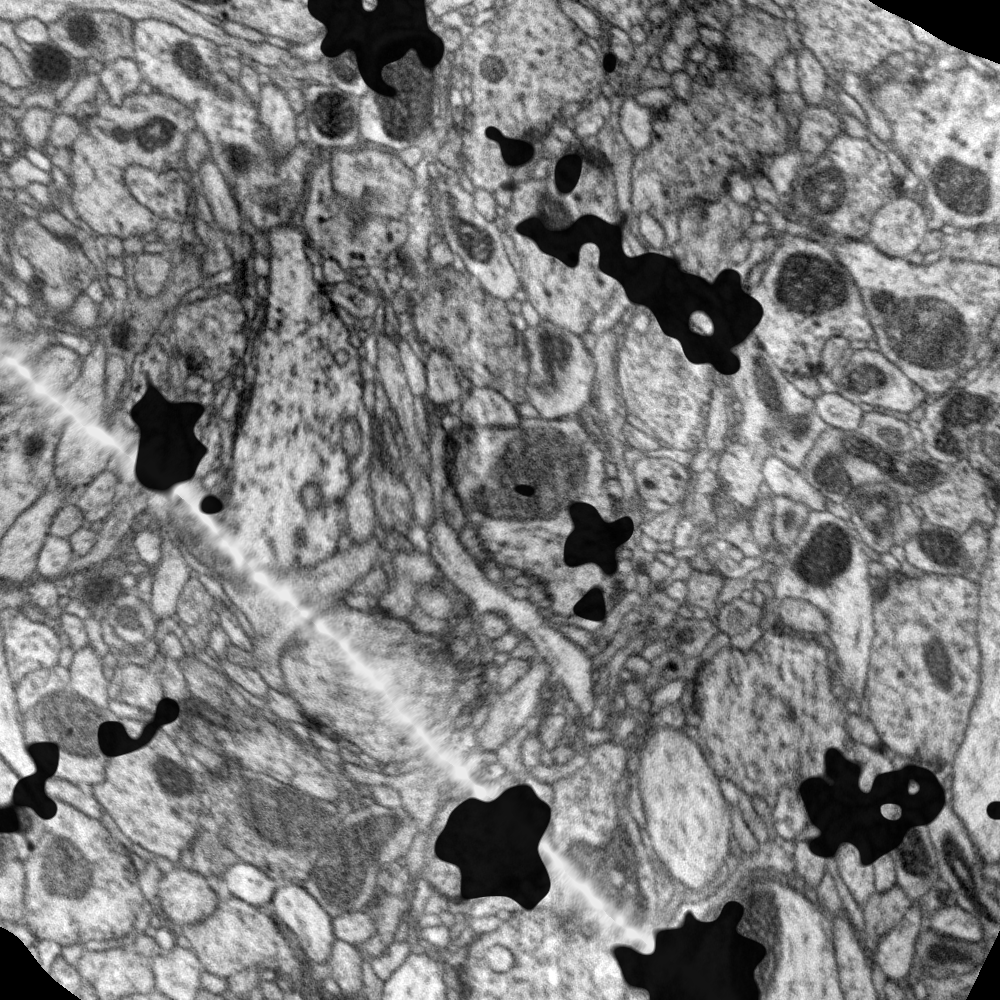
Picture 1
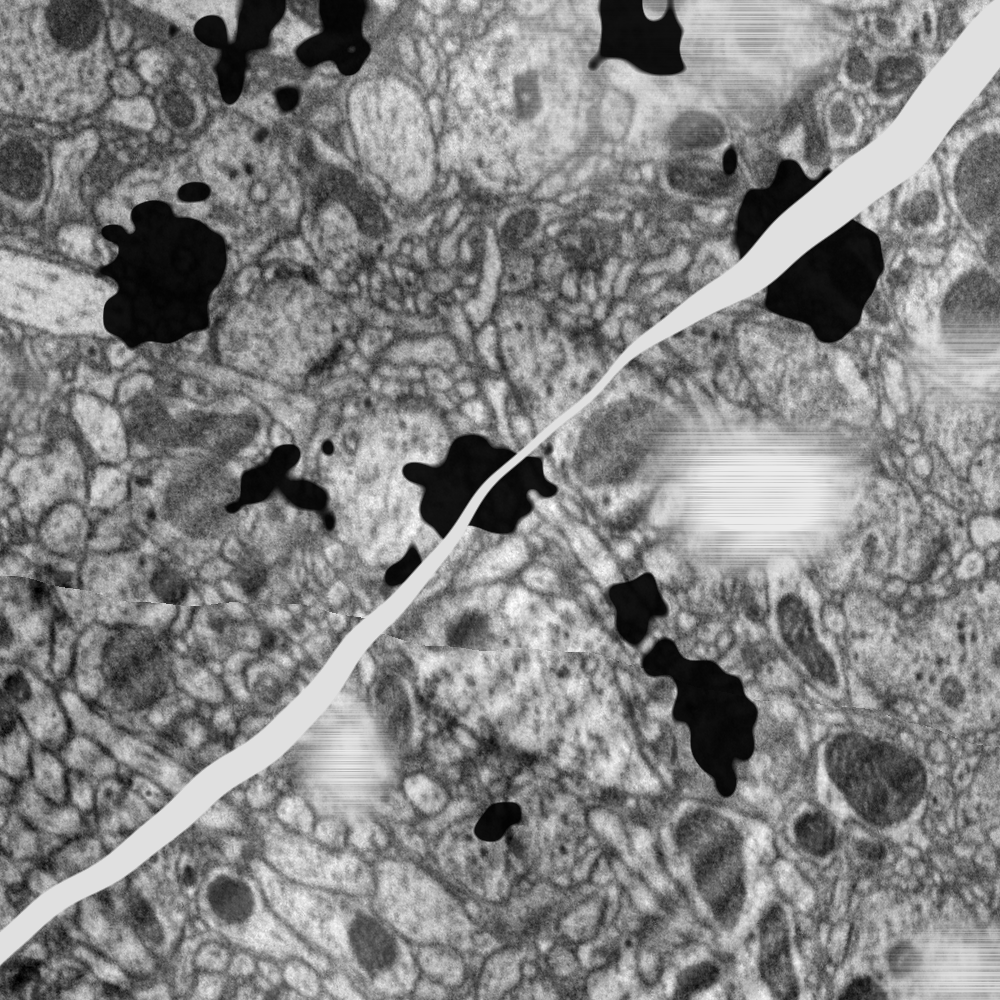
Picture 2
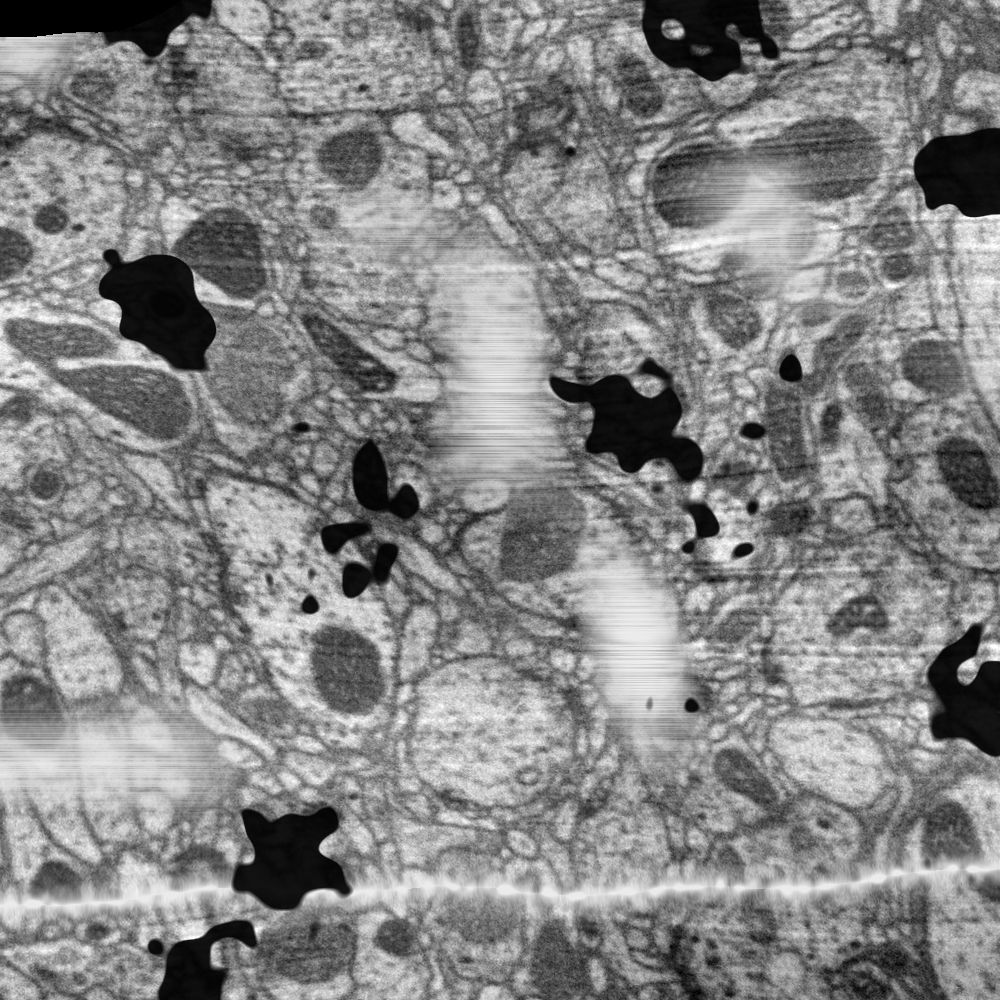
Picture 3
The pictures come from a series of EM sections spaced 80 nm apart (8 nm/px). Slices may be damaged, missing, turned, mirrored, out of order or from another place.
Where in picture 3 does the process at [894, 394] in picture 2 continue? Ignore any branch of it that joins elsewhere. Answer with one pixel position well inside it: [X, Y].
[609, 268]

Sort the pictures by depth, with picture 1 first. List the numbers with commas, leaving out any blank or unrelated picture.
1, 2, 3

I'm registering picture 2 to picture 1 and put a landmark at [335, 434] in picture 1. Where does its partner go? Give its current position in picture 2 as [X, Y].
[557, 633]

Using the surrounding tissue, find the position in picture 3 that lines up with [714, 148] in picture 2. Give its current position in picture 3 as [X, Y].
[815, 421]

